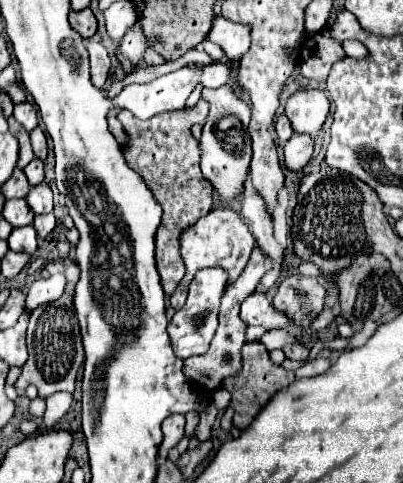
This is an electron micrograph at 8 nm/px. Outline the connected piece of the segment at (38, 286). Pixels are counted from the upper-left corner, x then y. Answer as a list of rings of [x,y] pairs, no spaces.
[[[53,274],[49,278],[35,280],[29,286],[25,308],[31,312],[37,306],[45,305],[47,302],[53,302],[53,300],[59,300],[61,294],[63,294],[63,288],[65,288],[65,276],[63,274]]]

